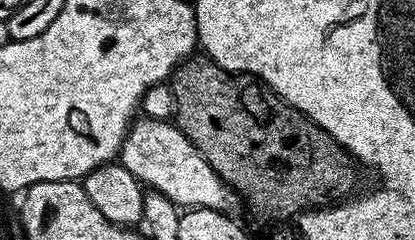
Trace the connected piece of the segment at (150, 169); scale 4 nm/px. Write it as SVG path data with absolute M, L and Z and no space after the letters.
M137 118L124 138L124 144L120 146L118 162L130 169L130 173L134 173L145 188L162 193L181 209L205 207L211 211L232 213L238 207L236 192L219 179L206 157L198 153L196 146L180 132L175 122Z

